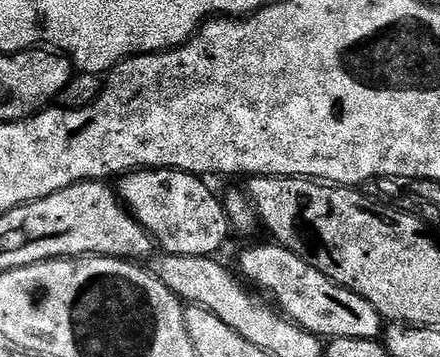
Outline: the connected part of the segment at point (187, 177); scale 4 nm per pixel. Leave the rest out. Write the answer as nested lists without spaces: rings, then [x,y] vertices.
[[[136,169],[125,173],[118,181],[118,196],[133,219],[152,236],[157,246],[164,248],[165,254],[177,257],[212,257],[228,241],[230,226],[224,210],[224,202],[212,194],[203,176],[187,173],[181,169]]]

